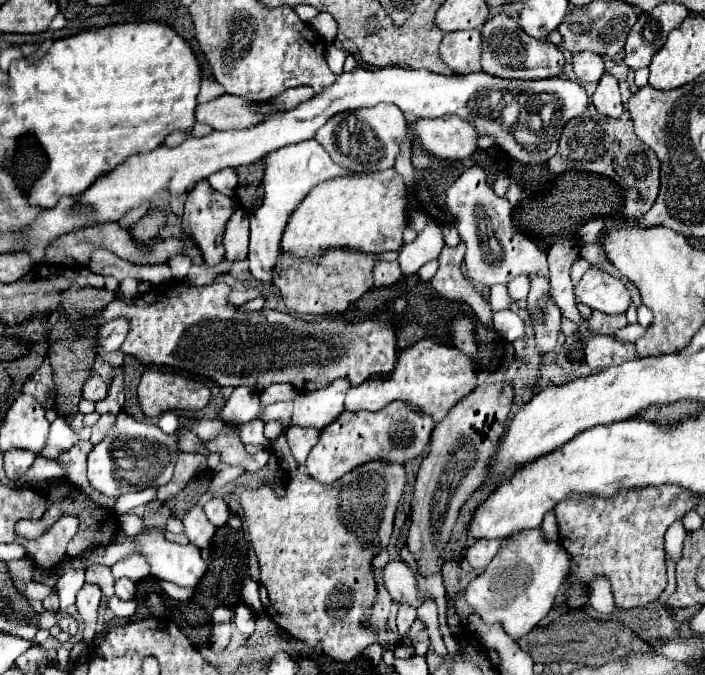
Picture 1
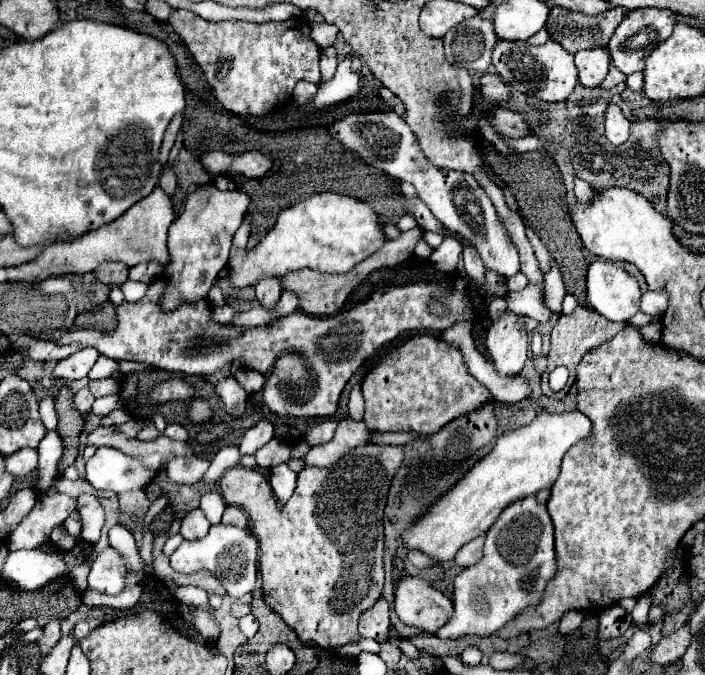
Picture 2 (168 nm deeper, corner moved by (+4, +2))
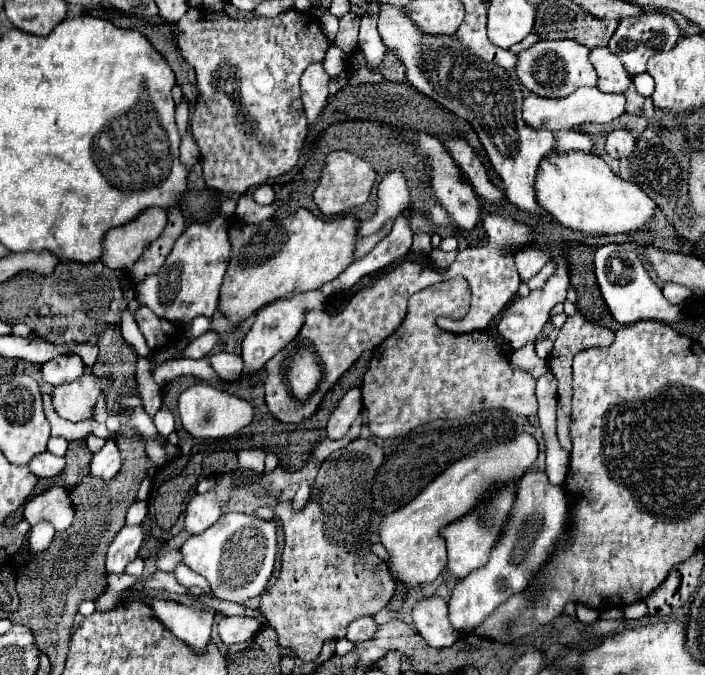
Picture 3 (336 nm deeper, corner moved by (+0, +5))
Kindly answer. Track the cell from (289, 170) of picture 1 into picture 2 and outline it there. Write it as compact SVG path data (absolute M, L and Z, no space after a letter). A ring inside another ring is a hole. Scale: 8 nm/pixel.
M266 277L256 283L256 299L260 301L262 307L274 307L276 301L280 299L280 293L282 287L276 277Z

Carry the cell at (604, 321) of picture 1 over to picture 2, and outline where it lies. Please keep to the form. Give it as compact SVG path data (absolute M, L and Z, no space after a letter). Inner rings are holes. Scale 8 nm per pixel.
M576 307L574 313L562 315L560 321L556 323L554 331L552 331L552 347L550 347L550 353L548 353L548 369L546 369L546 373L544 373L544 381L546 381L546 375L548 375L554 367L558 367L558 365L568 367L570 379L568 379L568 385L564 387L564 391L558 391L558 393L554 393L554 391L552 391L550 387L546 387L546 383L544 383L542 389L546 389L546 395L550 395L550 397L564 397L566 391L570 389L570 385L572 385L574 379L576 379L576 367L578 367L580 359L582 359L592 347L598 347L600 343L612 339L612 335L616 335L622 327L626 327L626 323L608 321L608 319L604 319L602 315L596 315L596 311L586 309L586 307Z

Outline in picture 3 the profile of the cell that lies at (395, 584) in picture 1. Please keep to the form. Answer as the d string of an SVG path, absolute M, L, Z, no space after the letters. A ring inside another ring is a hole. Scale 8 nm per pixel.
M432 596L424 598L414 606L414 624L418 634L426 640L428 646L448 648L452 646L460 632L448 620L448 606L442 598Z

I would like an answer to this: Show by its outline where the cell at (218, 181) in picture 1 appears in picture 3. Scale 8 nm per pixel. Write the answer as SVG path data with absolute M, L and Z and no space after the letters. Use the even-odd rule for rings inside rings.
M246 192L238 198L238 208L236 208L236 216L242 220L242 222L248 222L248 224L256 224L256 222L262 222L264 218L270 218L274 212L278 210L276 204L270 204L270 206L260 206L252 200L252 194Z

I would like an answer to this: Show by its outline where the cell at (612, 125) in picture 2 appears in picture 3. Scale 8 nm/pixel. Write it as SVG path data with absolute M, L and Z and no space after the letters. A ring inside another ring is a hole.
M614 130L606 136L606 154L620 160L630 156L634 150L634 136L628 130Z

